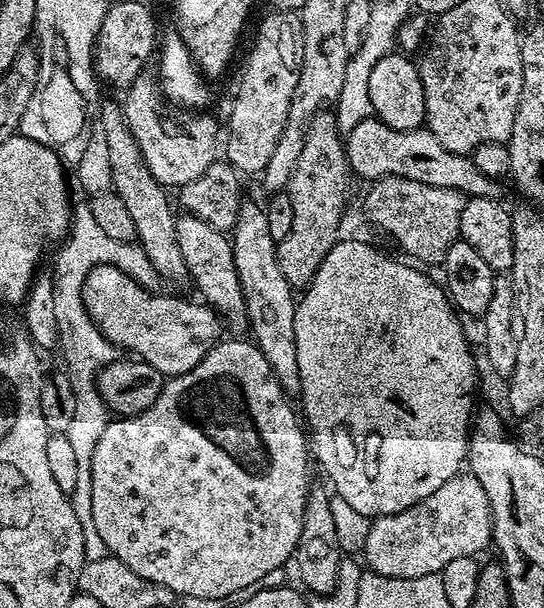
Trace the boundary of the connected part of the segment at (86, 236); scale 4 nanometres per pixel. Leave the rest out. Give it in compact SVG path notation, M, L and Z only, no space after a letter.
M89 212L76 213L70 221L69 233L62 243L63 251L55 262L53 288L53 309L57 316L59 329L58 353L63 353L63 362L67 378L73 384L75 401L73 420L69 423L66 435L73 453L77 456L77 484L69 496L71 507L81 520L81 532L85 536L85 556L89 562L108 557L105 540L97 533L97 524L93 524L93 508L91 507L91 461L93 448L97 448L97 440L101 440L101 432L105 432L109 421L109 411L105 400L101 400L95 379L101 368L114 362L117 357L115 347L107 337L93 324L89 312L83 303L83 281L94 266L116 266L121 268L130 278L136 278L142 286L150 287L151 281L157 278L154 267L151 266L142 246L134 241L118 242L106 236L98 227Z

